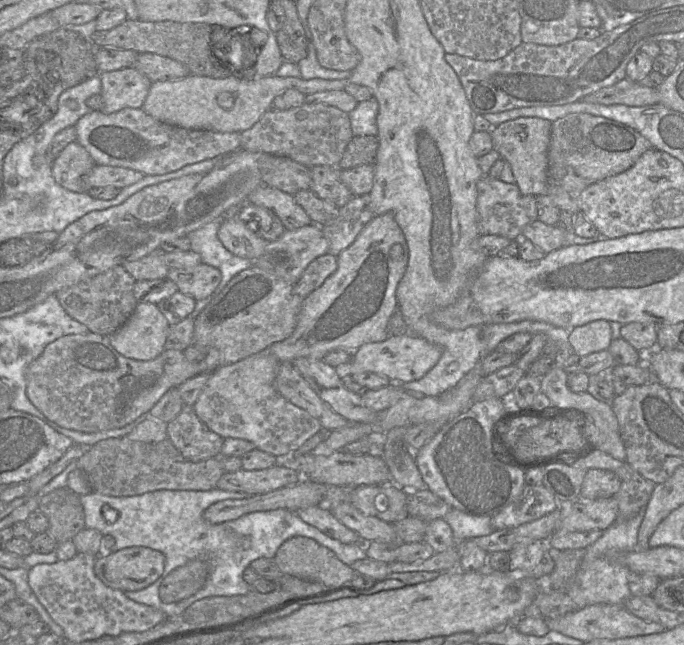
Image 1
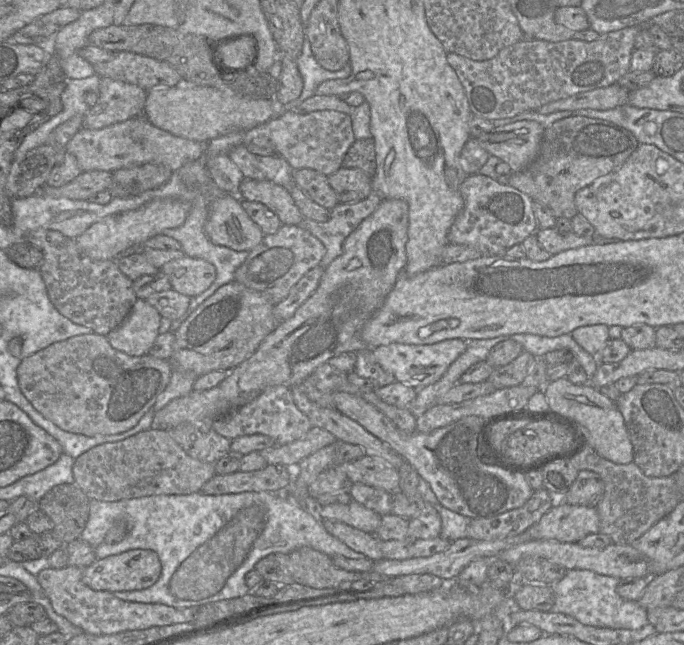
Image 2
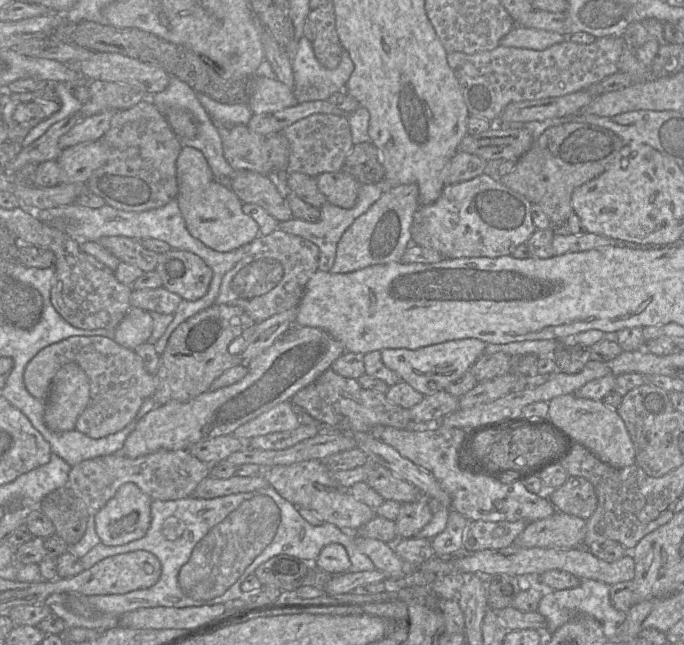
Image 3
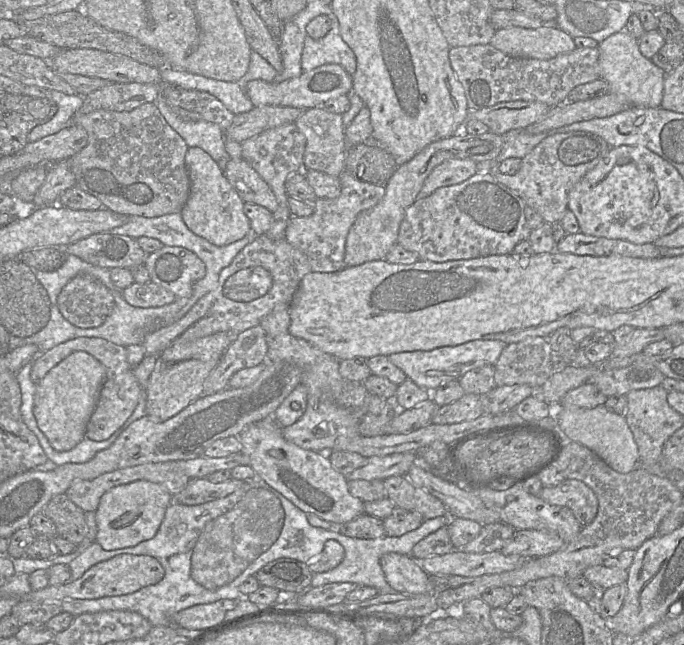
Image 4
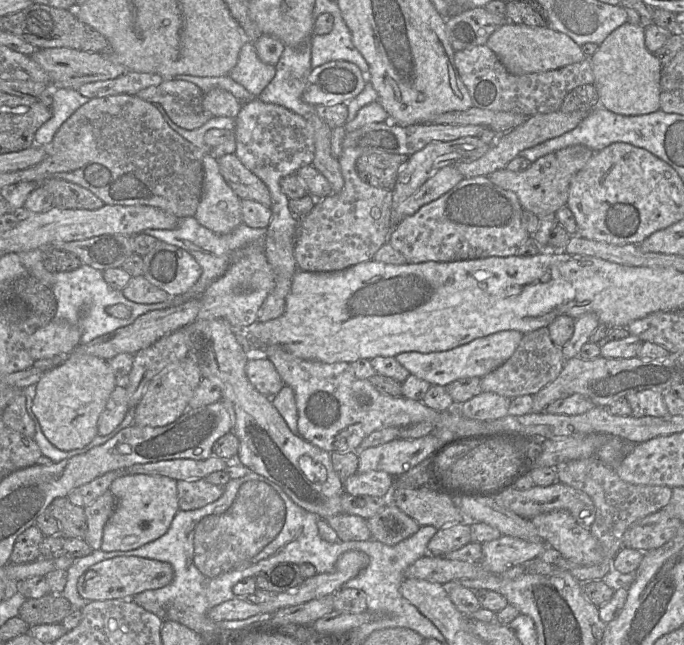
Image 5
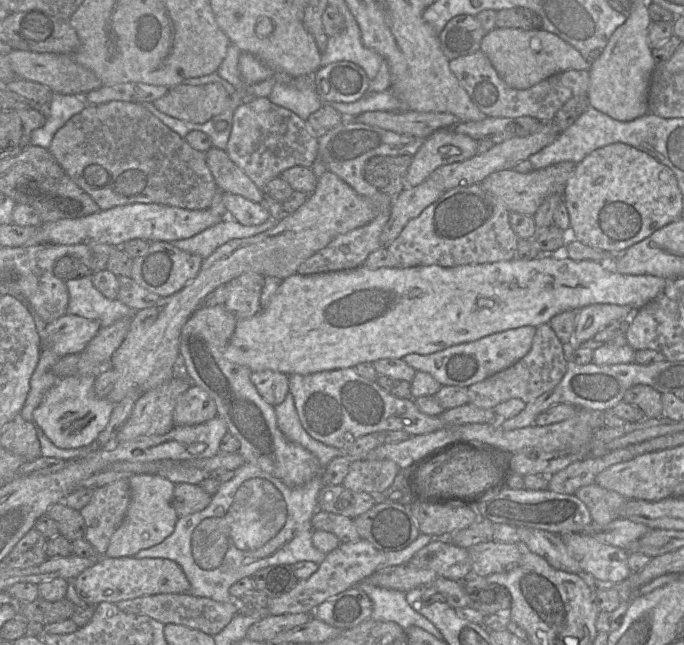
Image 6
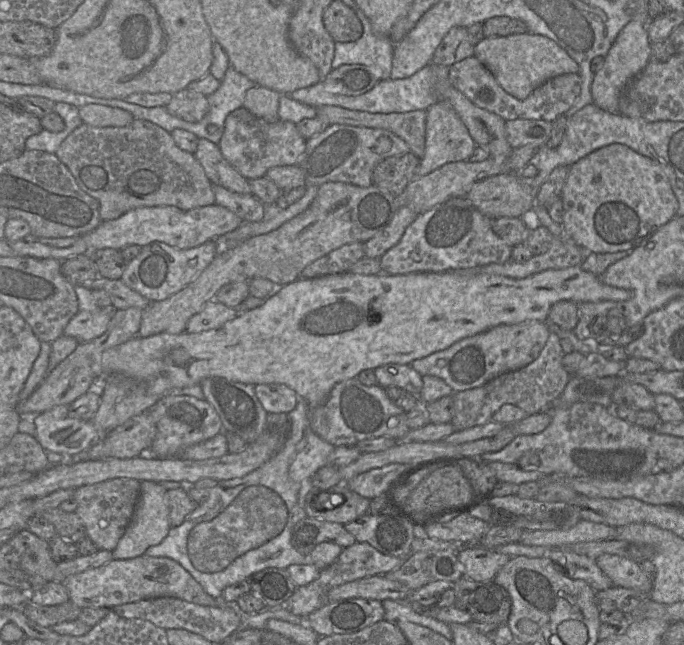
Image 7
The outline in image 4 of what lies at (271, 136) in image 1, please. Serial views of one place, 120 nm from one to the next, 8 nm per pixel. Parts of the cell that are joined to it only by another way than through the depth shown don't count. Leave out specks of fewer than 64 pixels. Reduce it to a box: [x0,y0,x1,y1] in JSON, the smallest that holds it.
[294,107,347,177]

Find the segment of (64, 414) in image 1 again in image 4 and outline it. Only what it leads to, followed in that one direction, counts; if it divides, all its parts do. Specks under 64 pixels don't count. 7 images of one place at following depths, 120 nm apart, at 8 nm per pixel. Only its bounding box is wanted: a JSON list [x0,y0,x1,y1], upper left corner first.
[30,337,143,441]

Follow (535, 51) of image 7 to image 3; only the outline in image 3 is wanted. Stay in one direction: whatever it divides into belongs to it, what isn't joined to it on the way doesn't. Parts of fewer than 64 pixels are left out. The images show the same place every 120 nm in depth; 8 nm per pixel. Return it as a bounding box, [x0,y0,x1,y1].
[499,25,568,51]

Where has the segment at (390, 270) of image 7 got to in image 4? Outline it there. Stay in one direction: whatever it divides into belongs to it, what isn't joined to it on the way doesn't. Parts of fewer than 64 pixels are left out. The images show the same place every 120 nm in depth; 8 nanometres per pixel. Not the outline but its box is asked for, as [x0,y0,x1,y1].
[397,172,532,262]

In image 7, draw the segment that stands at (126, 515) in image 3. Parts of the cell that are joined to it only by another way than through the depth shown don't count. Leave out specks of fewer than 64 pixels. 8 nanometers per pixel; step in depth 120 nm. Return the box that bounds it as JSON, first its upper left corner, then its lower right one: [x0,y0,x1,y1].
[112,480,171,559]

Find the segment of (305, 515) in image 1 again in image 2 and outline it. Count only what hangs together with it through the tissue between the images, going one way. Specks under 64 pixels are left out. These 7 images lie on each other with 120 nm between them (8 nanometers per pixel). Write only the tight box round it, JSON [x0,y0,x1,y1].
[322,520,383,561]

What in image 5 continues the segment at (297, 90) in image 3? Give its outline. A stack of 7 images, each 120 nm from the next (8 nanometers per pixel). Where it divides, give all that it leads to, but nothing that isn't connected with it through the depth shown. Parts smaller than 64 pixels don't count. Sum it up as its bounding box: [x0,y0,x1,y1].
[311,16,369,75]

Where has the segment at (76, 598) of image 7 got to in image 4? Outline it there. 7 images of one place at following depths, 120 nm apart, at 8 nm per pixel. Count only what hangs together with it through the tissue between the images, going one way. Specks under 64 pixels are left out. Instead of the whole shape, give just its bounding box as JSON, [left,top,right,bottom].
[25,554,165,603]

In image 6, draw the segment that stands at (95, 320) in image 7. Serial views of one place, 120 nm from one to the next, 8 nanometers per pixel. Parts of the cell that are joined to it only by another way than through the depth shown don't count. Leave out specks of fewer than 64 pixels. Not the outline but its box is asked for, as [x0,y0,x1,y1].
[45,314,99,356]

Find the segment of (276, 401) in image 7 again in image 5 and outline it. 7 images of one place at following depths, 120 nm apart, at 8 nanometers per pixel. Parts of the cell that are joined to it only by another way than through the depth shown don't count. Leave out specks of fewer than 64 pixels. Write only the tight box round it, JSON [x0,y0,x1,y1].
[245,357,285,399]

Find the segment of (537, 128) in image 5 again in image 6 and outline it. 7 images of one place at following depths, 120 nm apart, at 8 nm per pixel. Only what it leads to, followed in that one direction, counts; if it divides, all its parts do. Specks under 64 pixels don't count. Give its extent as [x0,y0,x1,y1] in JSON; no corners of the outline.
[429,122,559,192]

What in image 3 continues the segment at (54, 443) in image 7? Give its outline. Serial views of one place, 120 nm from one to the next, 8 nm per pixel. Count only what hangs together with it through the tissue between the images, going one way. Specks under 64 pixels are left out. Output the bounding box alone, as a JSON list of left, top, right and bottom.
[45,362,90,432]

